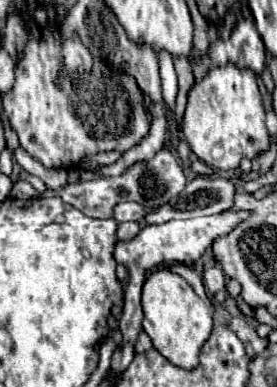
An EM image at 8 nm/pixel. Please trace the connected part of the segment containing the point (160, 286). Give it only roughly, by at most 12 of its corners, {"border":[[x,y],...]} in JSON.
{"border":[[180,275],[144,281],[154,347],[194,369],[212,309]]}

